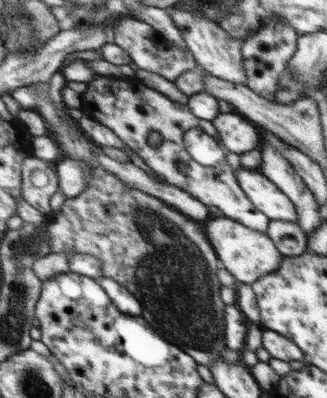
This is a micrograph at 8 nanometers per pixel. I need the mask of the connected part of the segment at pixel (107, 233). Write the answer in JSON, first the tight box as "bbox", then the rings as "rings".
{"bbox":[34,92,229,365],"rings":[[[48,92],[34,93],[37,110],[49,124],[49,130],[56,138],[66,158],[77,158],[93,166],[93,177],[88,188],[78,198],[67,200],[61,212],[54,215],[54,222],[49,226],[53,252],[76,252],[90,254],[104,260],[104,275],[116,278],[122,284],[128,284],[134,296],[144,300],[144,318],[150,320],[156,330],[172,344],[183,349],[188,348],[192,356],[196,356],[199,364],[212,365],[222,359],[224,352],[229,350],[226,338],[226,304],[222,300],[222,285],[218,272],[226,266],[219,257],[215,245],[210,244],[206,232],[198,222],[190,220],[186,214],[178,212],[160,197],[150,196],[139,188],[134,188],[116,173],[110,172],[97,157],[95,146],[81,123],[68,113],[64,103],[54,102]]]}

